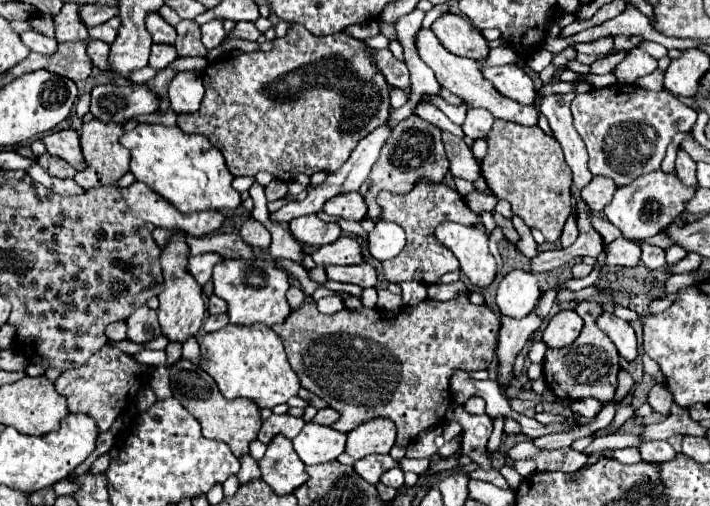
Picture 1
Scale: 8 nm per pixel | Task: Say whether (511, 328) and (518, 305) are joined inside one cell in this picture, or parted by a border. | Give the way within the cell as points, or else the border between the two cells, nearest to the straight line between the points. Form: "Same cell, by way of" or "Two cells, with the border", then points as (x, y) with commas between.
Two cells, with the border (502, 315), (504, 315), (505, 317), (512, 318), (525, 318), (528, 317), (528, 314), (531, 314), (535, 309)

